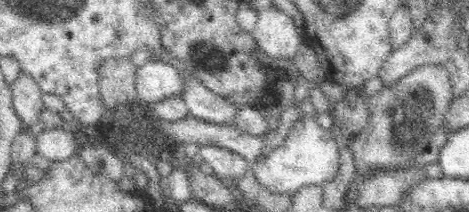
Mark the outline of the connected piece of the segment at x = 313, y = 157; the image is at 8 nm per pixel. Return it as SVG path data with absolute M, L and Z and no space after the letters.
M314 117L297 119L289 129L282 146L273 150L259 163L250 163L250 169L265 188L274 193L293 194L303 187L323 187L333 183L339 175L341 152L330 130L319 127Z

